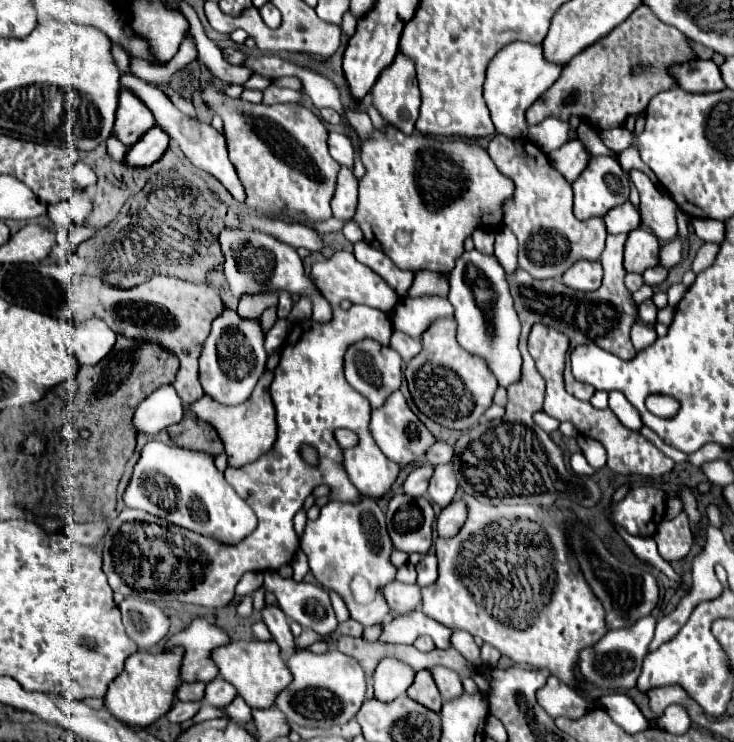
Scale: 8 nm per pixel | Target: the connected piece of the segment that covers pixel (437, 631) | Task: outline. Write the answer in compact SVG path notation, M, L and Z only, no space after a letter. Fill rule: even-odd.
M415 610L407 616L397 616L395 620L391 620L385 630L383 630L383 636L381 640L385 644L405 644L408 645L408 641L414 641L416 636L421 634L427 634L435 640L435 646L437 649L447 649L451 646L450 637L451 629L435 622L433 618L425 616L421 610Z

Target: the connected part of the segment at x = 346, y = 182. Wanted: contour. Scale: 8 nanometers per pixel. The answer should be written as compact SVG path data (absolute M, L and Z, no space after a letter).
M349 168L339 170L337 192L331 202L335 218L353 218L355 208L357 208L357 184L359 184L359 180L355 178L353 170L349 170Z

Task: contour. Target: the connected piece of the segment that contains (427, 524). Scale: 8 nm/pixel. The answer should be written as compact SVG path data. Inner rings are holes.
M397 494L389 500L387 528L397 550L407 554L425 554L431 548L433 522L435 510L425 496L411 498Z

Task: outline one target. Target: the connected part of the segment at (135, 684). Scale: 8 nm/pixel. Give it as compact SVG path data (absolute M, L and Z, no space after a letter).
M173 648L171 652L161 652L161 654L151 654L145 650L133 652L125 660L123 672L109 684L105 692L105 706L107 710L121 722L129 726L149 726L161 716L169 712L169 704L175 700L175 690L179 686L179 664L181 664L183 650Z

